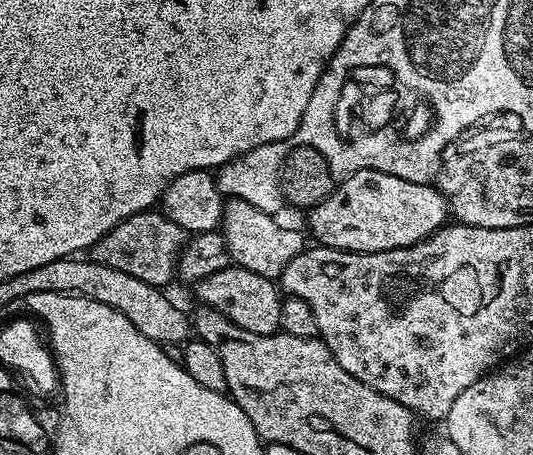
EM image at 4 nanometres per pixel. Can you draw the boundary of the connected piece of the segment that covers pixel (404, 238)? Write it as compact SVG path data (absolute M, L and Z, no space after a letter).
M366 168L344 177L327 199L308 209L307 212L310 228L308 231L311 236L313 231L313 236L317 239L314 241L326 248L341 248L345 252L386 252L418 244L446 227L449 215L449 205L445 202L445 196L437 191L432 183L407 182L407 178L395 178L395 174Z

